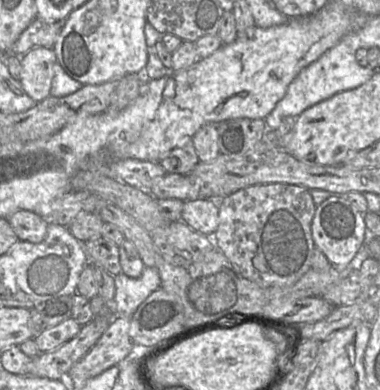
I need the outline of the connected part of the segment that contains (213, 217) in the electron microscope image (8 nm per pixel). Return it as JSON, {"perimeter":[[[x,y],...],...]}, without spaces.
{"perimeter":[[[218,200],[184,201],[181,221],[206,237],[212,237],[218,227]]]}

